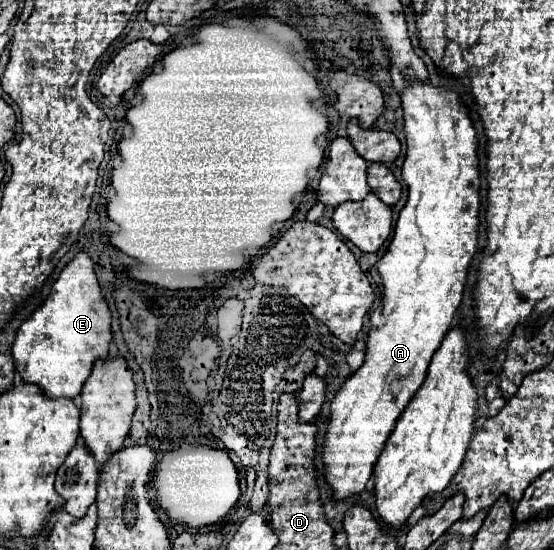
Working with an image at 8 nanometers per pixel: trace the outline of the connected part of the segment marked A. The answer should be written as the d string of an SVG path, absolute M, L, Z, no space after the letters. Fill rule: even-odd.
M412 81L402 91L404 133L408 141L408 153L402 167L402 177L408 185L408 201L400 211L394 237L384 257L370 269L372 279L384 289L382 311L378 307L370 313L370 329L366 337L366 357L360 369L356 369L340 387L330 403L330 423L322 445L322 475L332 487L334 499L344 501L360 495L372 475L374 461L380 455L386 439L394 431L402 409L420 389L430 359L440 347L444 335L450 329L452 317L460 305L468 265L476 253L478 239L478 211L480 211L480 179L478 179L478 155L476 155L476 131L468 117L468 109L462 105L456 93L444 91L430 83ZM392 381L402 381L398 393L392 393Z

